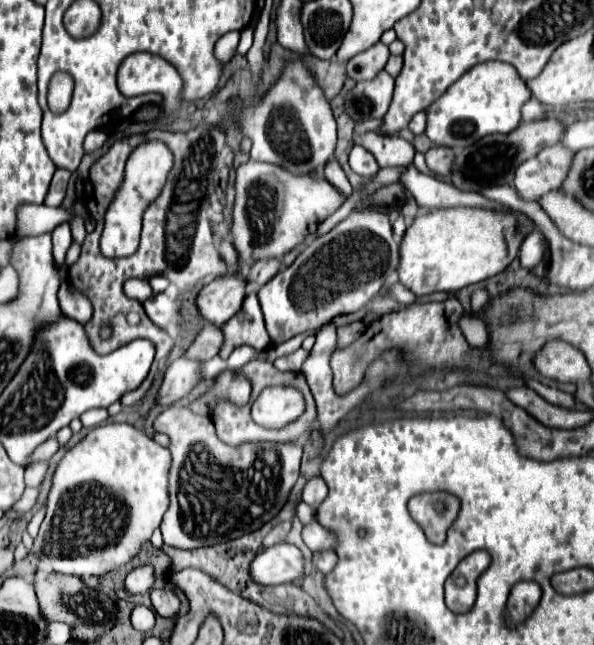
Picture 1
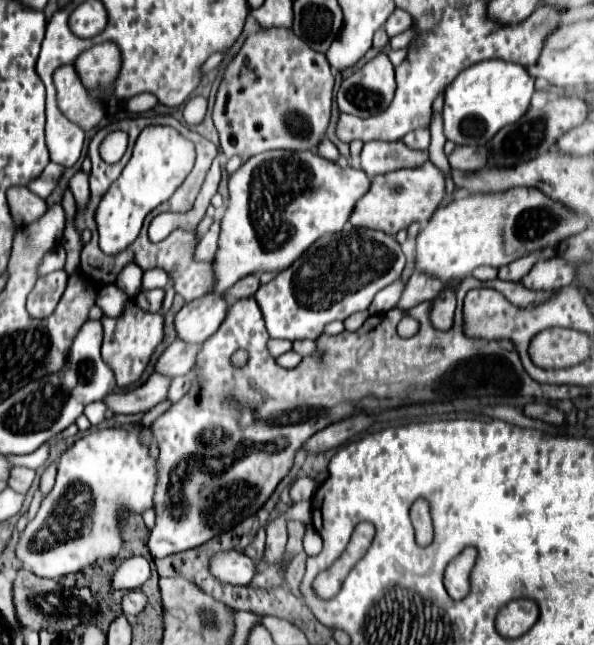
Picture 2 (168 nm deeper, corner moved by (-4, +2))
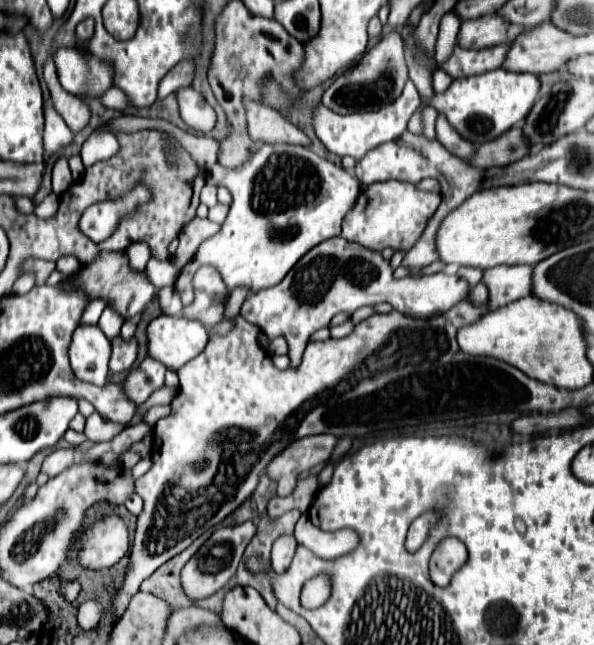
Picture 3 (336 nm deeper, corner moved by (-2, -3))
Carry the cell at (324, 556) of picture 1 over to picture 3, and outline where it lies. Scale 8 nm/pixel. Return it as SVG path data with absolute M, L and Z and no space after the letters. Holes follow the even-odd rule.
M301 515L295 527L295 539L299 545L311 549L317 557L323 559L335 559L345 553L349 553L353 547L357 547L357 533L351 529L341 529L337 533L325 533L317 529L307 515Z

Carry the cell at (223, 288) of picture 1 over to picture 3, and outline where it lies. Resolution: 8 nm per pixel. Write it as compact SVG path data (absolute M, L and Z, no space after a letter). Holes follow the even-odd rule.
M161 315L147 327L147 339L149 355L177 371L205 349L207 329L183 315Z

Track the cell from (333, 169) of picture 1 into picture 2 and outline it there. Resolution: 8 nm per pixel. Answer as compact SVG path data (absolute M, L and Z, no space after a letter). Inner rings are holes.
M323 138L319 144L321 144L321 146L319 146L319 154L321 154L323 158L327 158L327 160L331 160L331 162L333 162L333 160L335 160L335 162L339 160L339 150L335 148L333 142L329 142L327 138Z

